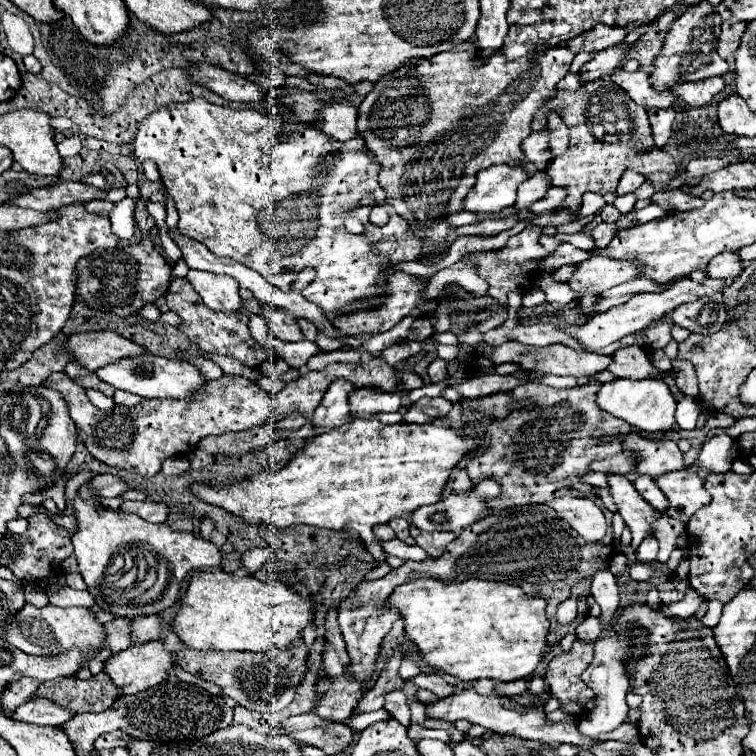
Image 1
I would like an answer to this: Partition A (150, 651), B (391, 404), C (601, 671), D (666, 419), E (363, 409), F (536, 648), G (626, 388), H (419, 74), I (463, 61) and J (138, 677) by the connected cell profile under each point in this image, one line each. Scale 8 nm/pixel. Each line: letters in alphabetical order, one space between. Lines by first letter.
A J
B E
C
D G
F
H I

